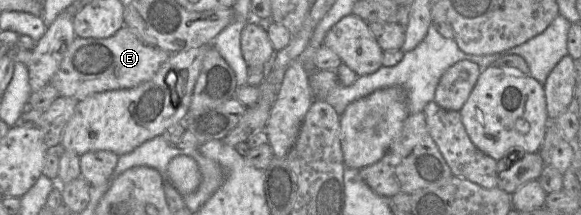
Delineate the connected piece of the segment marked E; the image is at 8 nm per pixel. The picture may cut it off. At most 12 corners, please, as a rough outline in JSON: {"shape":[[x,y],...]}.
{"shape":[[125,25],[75,37],[50,84],[81,101],[152,79],[171,54]]}

